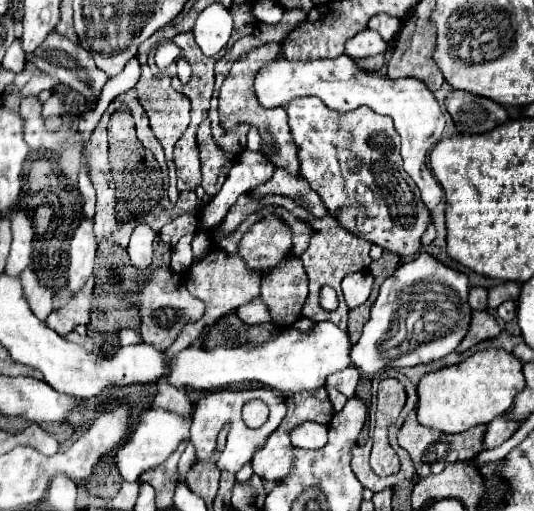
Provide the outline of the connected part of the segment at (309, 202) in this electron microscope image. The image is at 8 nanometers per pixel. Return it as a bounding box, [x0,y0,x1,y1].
[250,169,326,217]

